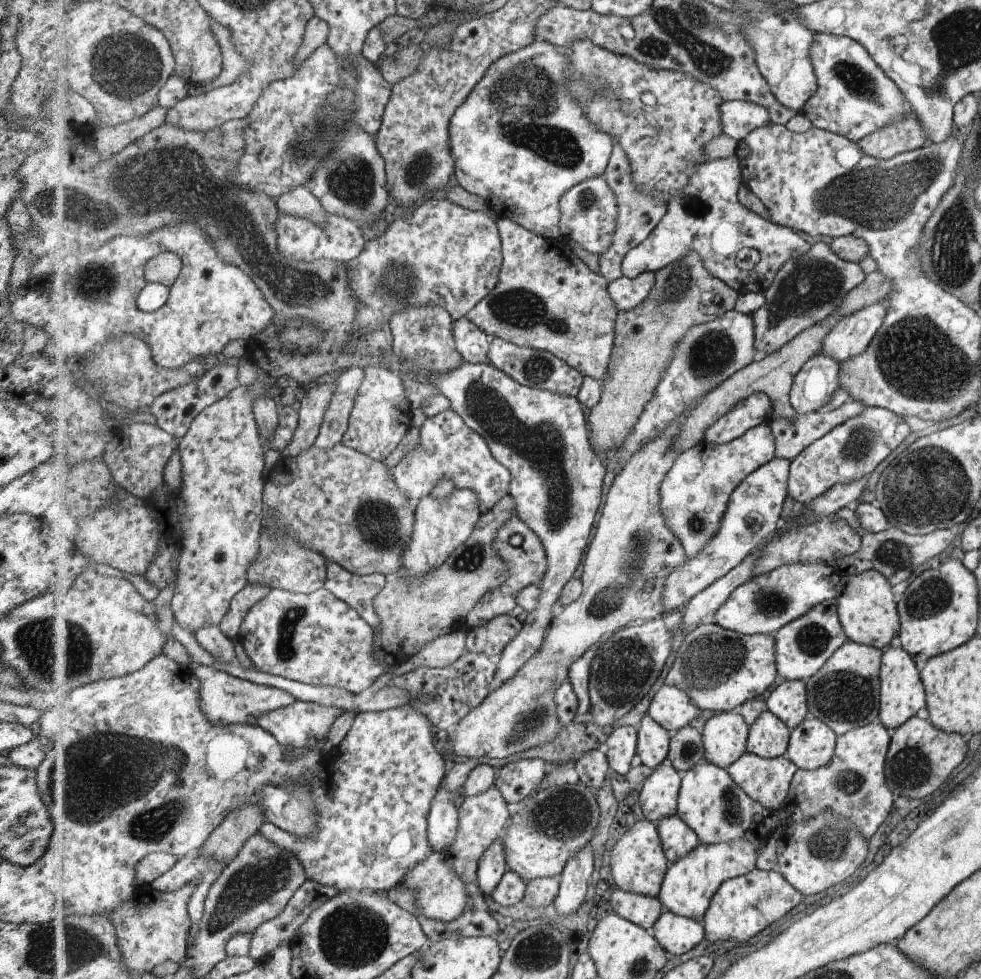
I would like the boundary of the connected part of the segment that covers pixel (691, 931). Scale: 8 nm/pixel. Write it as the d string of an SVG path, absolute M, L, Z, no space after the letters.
M664 911L655 927L654 936L666 949L666 952L681 956L695 948L703 938L706 938L706 929L703 922L695 918L678 916L670 911Z

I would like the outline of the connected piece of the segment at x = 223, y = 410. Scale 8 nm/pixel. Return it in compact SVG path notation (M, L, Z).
M264 380L250 386L239 386L216 404L203 410L188 434L179 442L183 483L180 498L184 501L182 558L177 567L177 590L172 599L172 612L176 622L197 633L207 624L221 625L230 611L231 602L249 583L247 572L261 550L266 477L266 452L255 417L255 400L259 396L277 399L283 381L265 384Z

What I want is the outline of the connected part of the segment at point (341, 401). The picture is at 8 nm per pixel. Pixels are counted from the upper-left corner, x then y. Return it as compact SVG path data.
M363 367L347 368L335 380L335 392L331 398L331 405L323 418L322 428L313 447L329 450L342 443L350 424L350 415L358 396L359 388L362 388L366 372Z

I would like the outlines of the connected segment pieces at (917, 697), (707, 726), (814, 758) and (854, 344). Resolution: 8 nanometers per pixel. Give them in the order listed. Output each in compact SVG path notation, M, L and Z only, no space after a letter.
M889 646L884 650L880 669L882 706L879 720L893 731L911 719L919 708L925 706L924 686L922 680L919 680L919 676L917 676L913 661L910 654L903 648Z
M739 712L720 713L706 720L703 729L706 761L721 768L731 767L748 753L750 726Z
M816 717L809 718L798 728L792 731L790 738L790 747L784 756L795 762L798 769L816 770L831 764L834 759L835 750L838 744L838 734L834 732L827 724L824 724Z
M886 300L839 320L823 340L823 349L818 354L833 356L839 364L865 354L884 326L889 308L890 302Z

